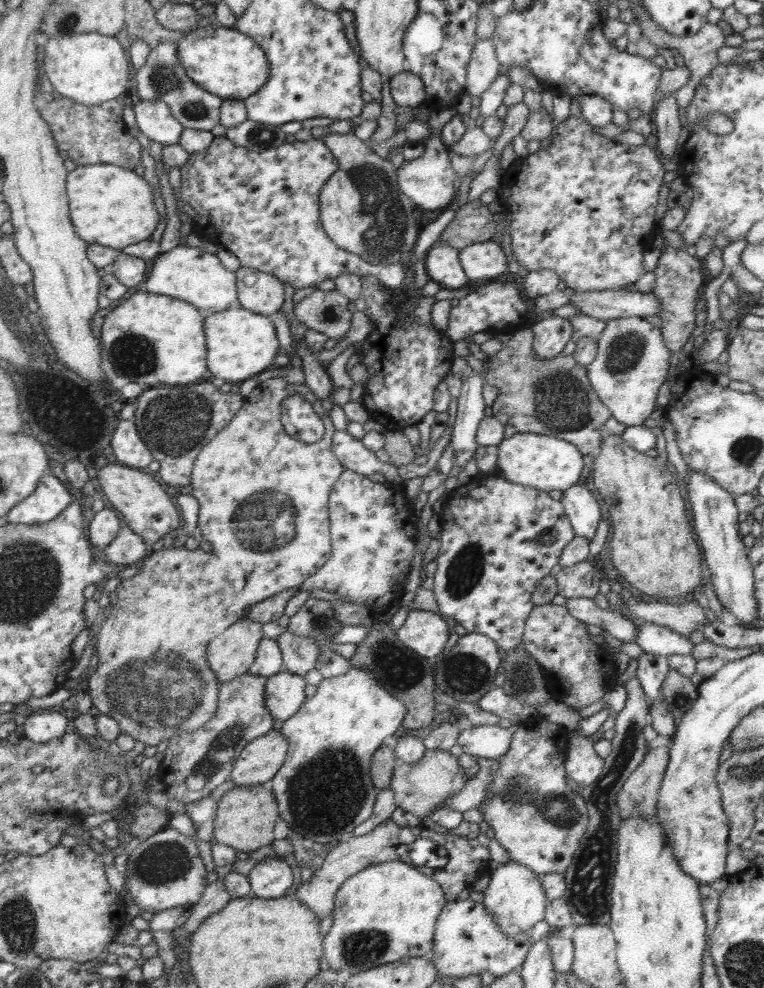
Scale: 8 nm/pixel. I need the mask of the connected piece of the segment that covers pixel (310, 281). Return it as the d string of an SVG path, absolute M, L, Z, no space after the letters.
M218 136L208 149L192 153L188 162L180 168L180 195L198 214L195 219L198 236L232 252L241 267L272 274L282 283L290 284L294 292L304 288L318 289L320 283L334 280L344 273L360 278L374 276L390 289L401 289L406 278L402 262L388 266L370 264L361 256L338 248L323 229L319 214L320 189L336 171L338 162L319 139L313 138L308 142L296 140L292 144L258 153L234 145L226 136Z

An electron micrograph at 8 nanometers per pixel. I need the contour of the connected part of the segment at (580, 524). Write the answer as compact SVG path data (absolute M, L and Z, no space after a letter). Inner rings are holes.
M582 485L562 490L563 509L572 525L573 531L578 536L583 536L590 541L594 538L600 517L599 501Z

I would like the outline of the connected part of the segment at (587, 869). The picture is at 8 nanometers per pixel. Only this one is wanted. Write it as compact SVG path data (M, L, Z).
M630 678L624 686L628 693L626 706L620 710L615 718L613 729L614 738L611 740L612 751L611 754L603 760L603 770L601 776L598 776L591 785L583 787L583 789L576 796L576 800L586 805L589 821L585 833L580 838L580 850L573 856L573 861L570 862L569 867L563 874L566 888L563 894L563 900L567 905L573 918L574 925L590 925L590 924L609 924L611 919L611 899L610 891L612 885L612 877L615 870L614 865L617 863L617 842L618 842L618 827L621 821L621 816L618 812L617 794L623 787L626 779L634 773L638 765L642 763L648 748L648 740L644 728L646 728L646 715L649 712L650 702L644 695L644 692L638 682L637 678Z

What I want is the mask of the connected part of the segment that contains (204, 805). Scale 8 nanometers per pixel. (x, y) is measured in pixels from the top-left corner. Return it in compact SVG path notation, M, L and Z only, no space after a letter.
M228 779L217 786L208 796L185 804L186 814L191 817L193 827L200 840L213 842L214 819L217 813L218 801L223 794L235 787L234 782Z

